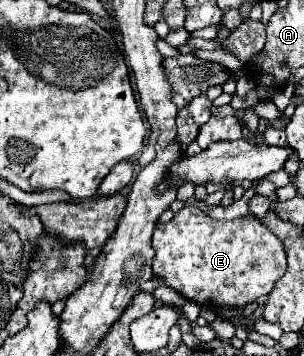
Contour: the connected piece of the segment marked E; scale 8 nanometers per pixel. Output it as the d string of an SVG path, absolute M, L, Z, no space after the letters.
M185 206L167 224L157 224L151 246L155 250L153 272L163 276L165 284L177 290L185 300L191 300L199 306L207 306L213 310L245 308L259 296L269 294L275 282L287 270L287 256L283 242L265 224L261 224L261 220L255 214L239 216L235 220L215 220L197 206Z

